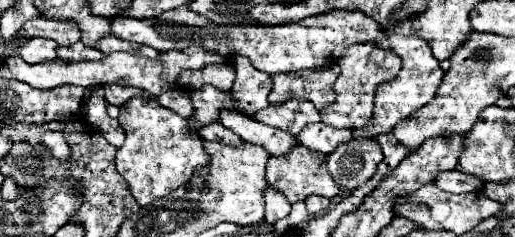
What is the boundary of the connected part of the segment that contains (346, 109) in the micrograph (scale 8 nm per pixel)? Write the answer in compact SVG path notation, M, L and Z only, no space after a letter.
M353 44L339 58L339 66L341 66L341 74L335 82L337 98L331 104L331 108L325 108L321 112L323 122L329 126L335 126L335 128L349 128L349 130L365 128L373 120L375 90L381 84L397 78L399 68L401 68L401 58L391 52L385 52L381 48L375 48L371 44Z

